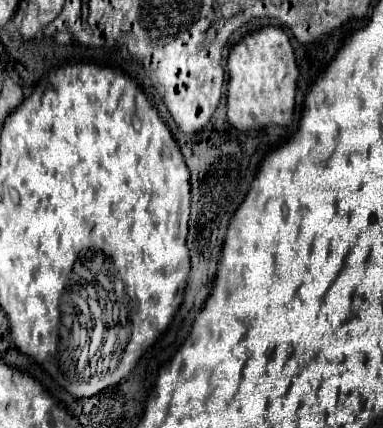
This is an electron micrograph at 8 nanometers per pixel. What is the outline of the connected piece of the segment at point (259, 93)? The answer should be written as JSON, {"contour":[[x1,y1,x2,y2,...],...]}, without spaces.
{"contour":[[263,27,241,37,227,57,227,121,239,129,261,129,265,125,291,125,295,109,299,69,289,37,279,27]]}

